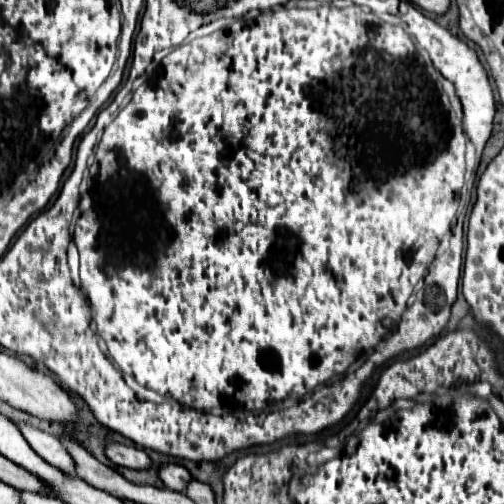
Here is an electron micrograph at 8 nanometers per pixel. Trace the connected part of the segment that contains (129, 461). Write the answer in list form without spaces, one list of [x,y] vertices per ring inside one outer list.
[[[109,441],[105,445],[105,457],[111,459],[115,465],[123,465],[129,469],[147,469],[151,467],[151,459],[147,457],[147,453],[135,445],[123,445],[123,443],[115,443]]]

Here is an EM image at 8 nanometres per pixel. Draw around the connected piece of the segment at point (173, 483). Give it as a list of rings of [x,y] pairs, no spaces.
[[[161,463],[159,477],[169,489],[175,489],[175,491],[183,491],[187,487],[187,483],[191,481],[189,471],[179,463]]]

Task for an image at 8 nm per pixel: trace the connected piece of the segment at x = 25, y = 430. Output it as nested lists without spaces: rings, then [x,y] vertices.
[[[15,419],[13,423],[19,427],[25,441],[33,447],[33,451],[37,455],[41,455],[45,461],[49,461],[51,465],[55,465],[57,469],[61,469],[61,471],[65,471],[69,475],[75,473],[75,463],[69,457],[69,453],[63,449],[63,445],[57,441],[57,437],[53,437],[53,435],[25,423],[25,421],[19,421],[19,419]]]

